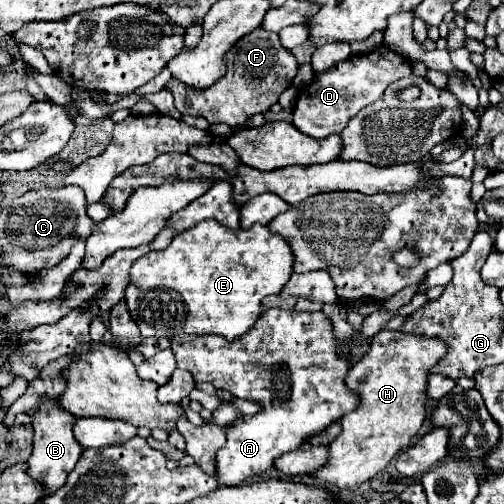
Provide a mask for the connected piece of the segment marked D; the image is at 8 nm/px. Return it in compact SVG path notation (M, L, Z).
M378 46L368 54L352 56L348 58L348 62L340 62L332 66L328 72L316 74L314 82L300 90L292 124L302 134L316 140L328 138L332 134L340 134L340 130L344 130L344 126L352 116L356 116L364 106L382 98L384 90L392 82L400 80L410 72L412 72L410 62L386 46Z

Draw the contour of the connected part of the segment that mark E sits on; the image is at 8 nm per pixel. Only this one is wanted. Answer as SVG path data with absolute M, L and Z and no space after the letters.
M204 220L192 230L174 236L168 248L150 252L130 268L130 284L126 288L126 306L138 324L142 338L174 338L178 334L222 334L228 340L248 332L260 318L260 302L264 296L280 294L292 276L292 252L288 242L272 234L268 226L252 226L248 230L230 230L216 220Z

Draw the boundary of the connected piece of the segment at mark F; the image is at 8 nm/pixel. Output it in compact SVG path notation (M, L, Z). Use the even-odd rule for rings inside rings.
M256 28L248 36L244 36L236 46L226 54L226 76L220 78L214 86L196 90L190 88L176 78L172 78L166 88L174 94L176 108L182 114L202 116L210 124L228 124L228 126L240 126L254 114L264 114L270 110L272 104L278 102L280 94L292 84L298 64L292 52L284 50L280 46L280 38L272 32L266 32L262 28Z

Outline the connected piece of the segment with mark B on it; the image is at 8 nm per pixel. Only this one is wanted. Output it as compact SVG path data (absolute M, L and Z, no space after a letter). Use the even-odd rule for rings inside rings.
M42 400L38 412L32 416L32 426L34 426L34 450L28 460L28 474L44 484L44 496L54 494L58 488L64 486L68 474L74 470L82 448L72 436L72 426L74 426L74 416L68 414L60 404L50 404L50 400Z

